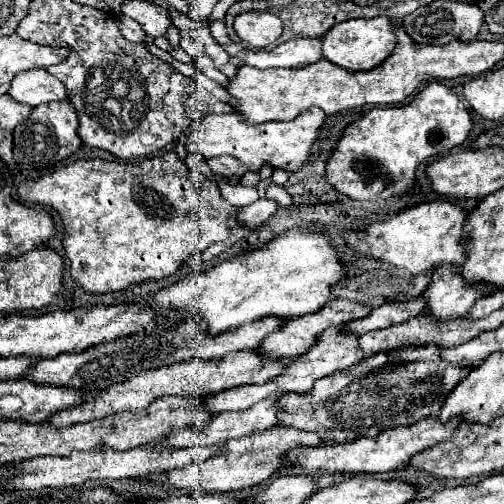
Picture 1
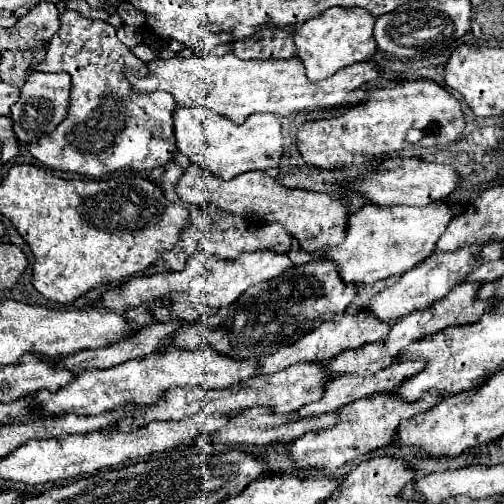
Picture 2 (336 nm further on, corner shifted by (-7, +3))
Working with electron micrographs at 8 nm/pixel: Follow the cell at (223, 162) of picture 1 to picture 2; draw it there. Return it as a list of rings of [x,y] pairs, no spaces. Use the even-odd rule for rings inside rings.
[[[190,165],[184,175],[178,181],[176,193],[180,199],[208,207],[216,205],[224,211],[238,213],[242,217],[252,217],[252,219],[262,219],[262,221],[280,221],[286,231],[300,241],[308,253],[316,253],[326,247],[334,247],[342,243],[344,231],[346,231],[346,221],[350,215],[350,209],[336,199],[334,195],[328,193],[312,193],[304,189],[288,189],[268,177],[264,171],[252,171],[252,173],[242,173],[240,177],[234,177],[232,181],[214,181],[214,177],[206,179],[206,191],[204,191],[204,169],[200,165]]]

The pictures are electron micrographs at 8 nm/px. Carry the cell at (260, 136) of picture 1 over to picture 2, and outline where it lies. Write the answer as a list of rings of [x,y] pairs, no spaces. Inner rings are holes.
[[[180,107],[174,111],[174,135],[180,153],[222,179],[232,179],[246,171],[278,167],[284,155],[282,119],[274,113],[252,115],[242,125],[236,125],[204,107]]]

